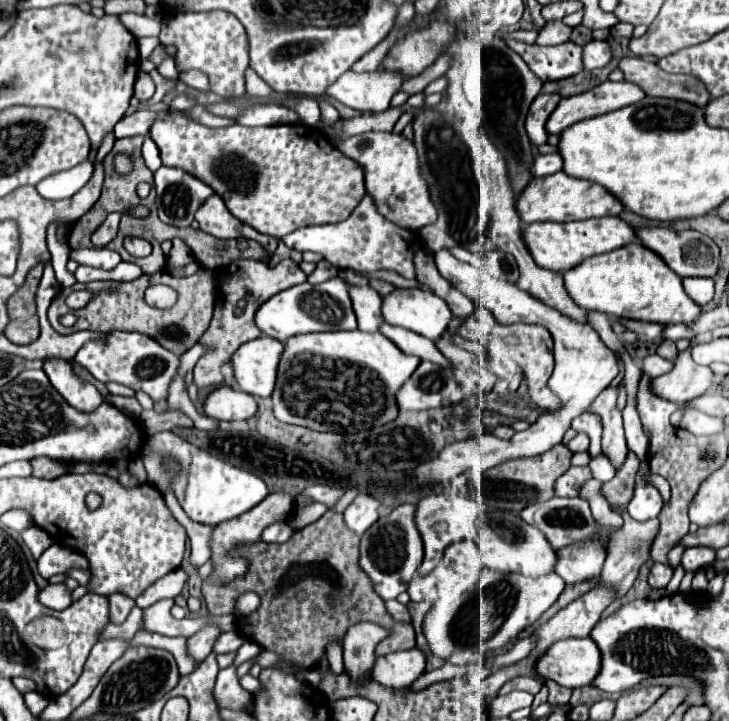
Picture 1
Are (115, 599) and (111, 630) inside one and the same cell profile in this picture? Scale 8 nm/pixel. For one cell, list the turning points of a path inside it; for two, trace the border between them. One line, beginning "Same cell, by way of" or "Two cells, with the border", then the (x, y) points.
Two cells, with the border (111, 623), (115, 625), (123, 624), (126, 621), (126, 618), (128, 618), (128, 616), (130, 615), (132, 608), (136, 606)

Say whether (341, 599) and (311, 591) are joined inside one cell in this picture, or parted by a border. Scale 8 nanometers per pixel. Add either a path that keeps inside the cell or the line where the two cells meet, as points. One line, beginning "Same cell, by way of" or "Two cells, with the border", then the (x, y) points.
Same cell, by way of (326, 589)

